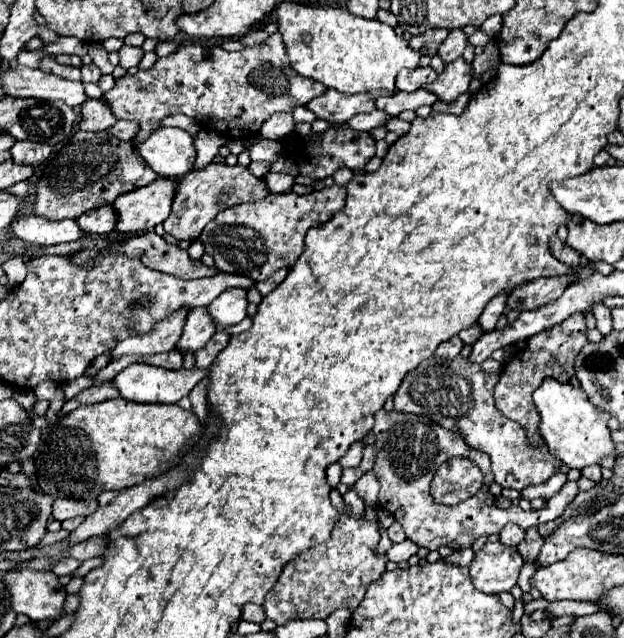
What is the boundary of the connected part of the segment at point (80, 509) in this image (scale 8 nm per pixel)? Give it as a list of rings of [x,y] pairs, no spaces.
[[[58,498],[54,502],[52,516],[62,522],[62,520],[74,518],[74,516],[88,516],[96,508],[98,508],[96,500],[66,500],[66,498]]]

